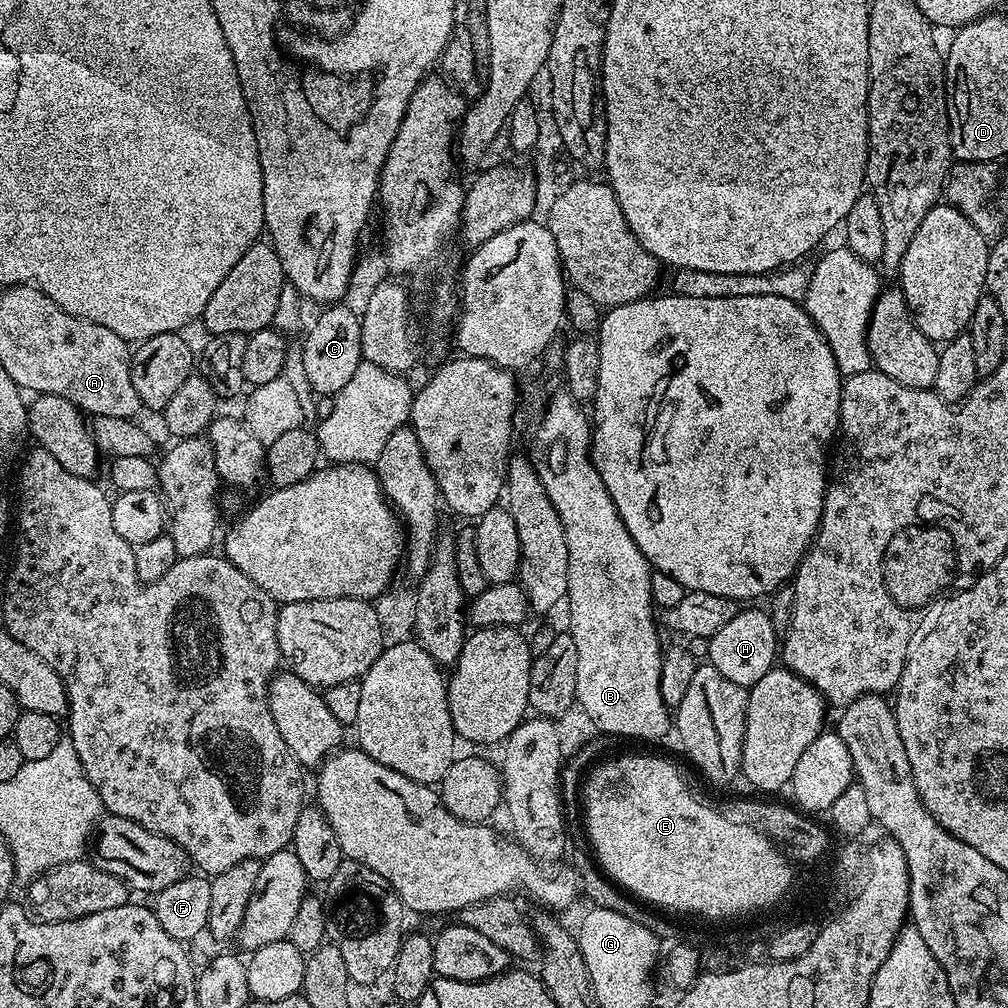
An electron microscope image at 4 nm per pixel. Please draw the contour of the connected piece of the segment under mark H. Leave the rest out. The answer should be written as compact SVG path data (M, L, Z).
M760 606L745 607L748 608L745 612L744 609L737 611L736 616L730 618L730 622L726 622L726 626L722 626L722 630L718 630L718 634L714 634L709 640L706 655L707 663L712 664L718 674L730 678L730 682L742 686L745 690L753 688L758 678L769 672L778 660L776 627L772 624L771 615L765 609L763 612L756 607Z

